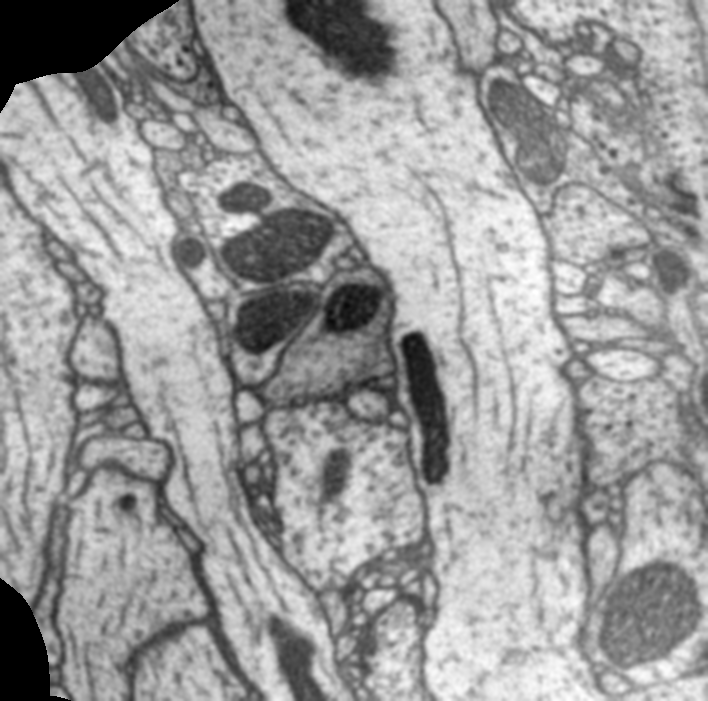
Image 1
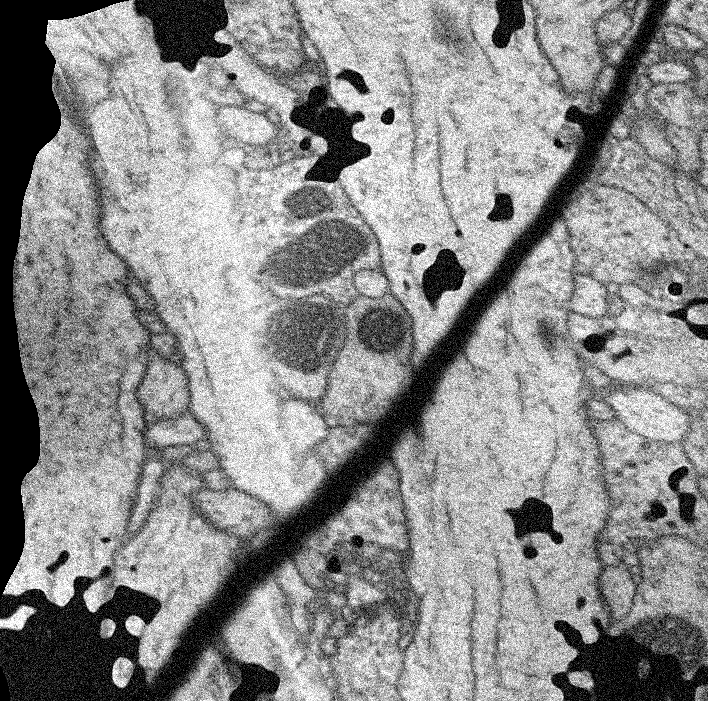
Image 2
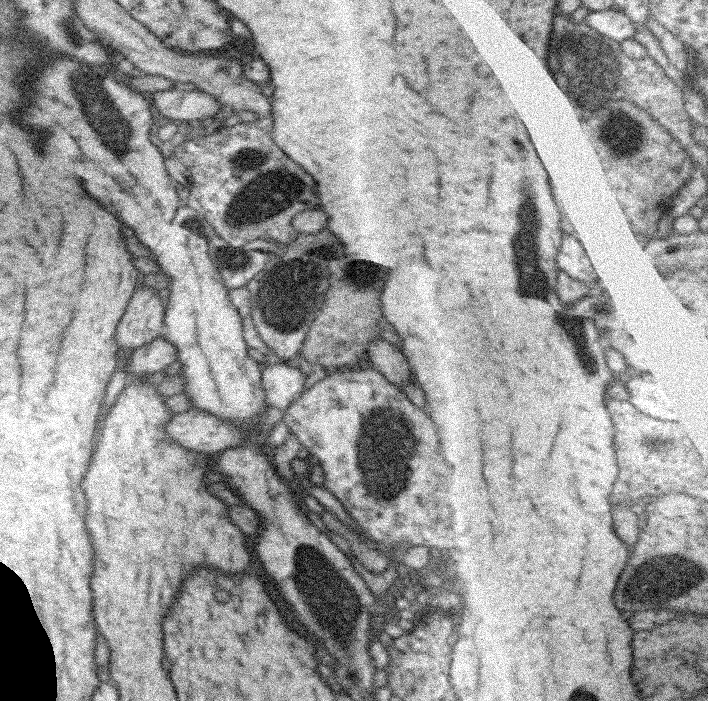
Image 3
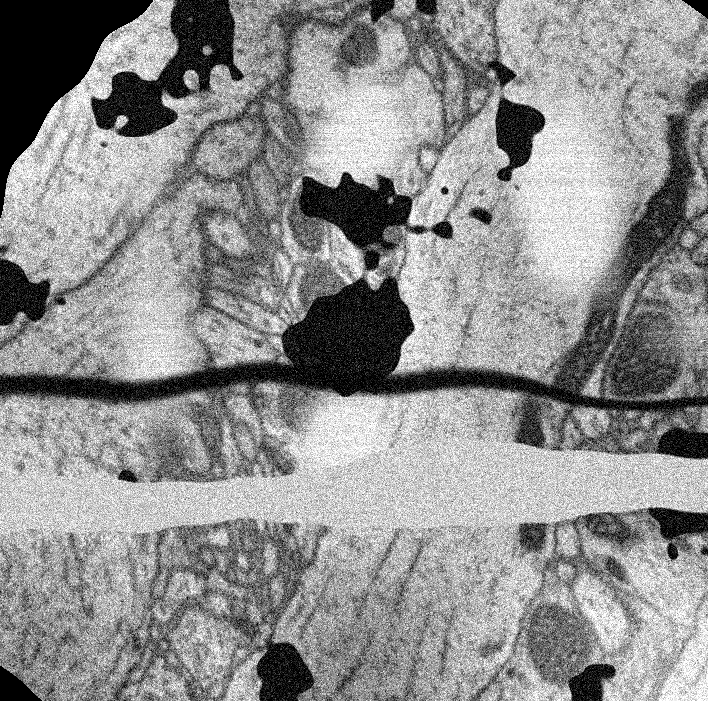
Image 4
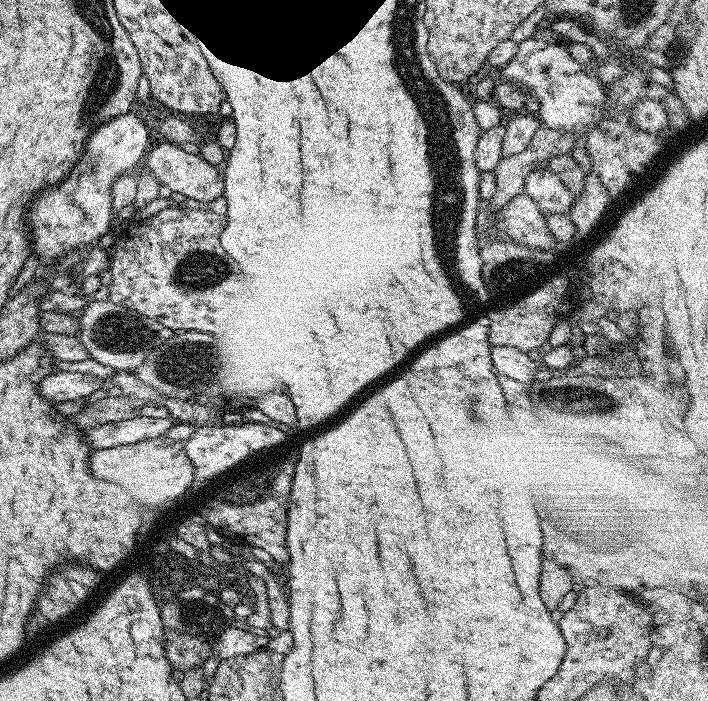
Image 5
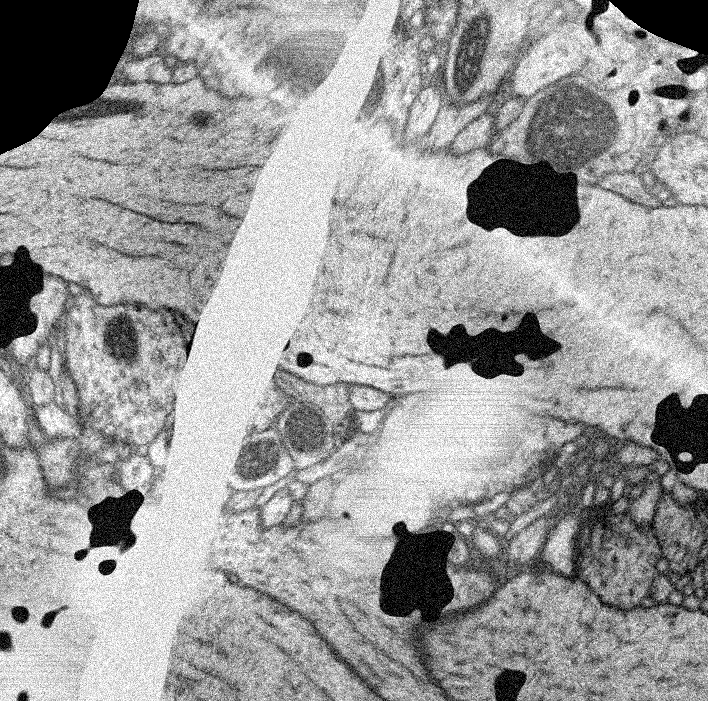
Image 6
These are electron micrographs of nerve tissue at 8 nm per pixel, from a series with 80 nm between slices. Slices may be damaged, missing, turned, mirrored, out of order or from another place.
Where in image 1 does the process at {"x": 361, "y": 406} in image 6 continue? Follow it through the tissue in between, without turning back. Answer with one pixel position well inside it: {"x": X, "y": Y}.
{"x": 365, "y": 402}

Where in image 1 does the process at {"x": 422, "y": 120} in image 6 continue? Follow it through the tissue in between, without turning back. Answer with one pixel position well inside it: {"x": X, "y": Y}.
{"x": 567, "y": 280}

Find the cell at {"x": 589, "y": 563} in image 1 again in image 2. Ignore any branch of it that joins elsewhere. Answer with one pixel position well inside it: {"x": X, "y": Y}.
{"x": 616, "y": 588}

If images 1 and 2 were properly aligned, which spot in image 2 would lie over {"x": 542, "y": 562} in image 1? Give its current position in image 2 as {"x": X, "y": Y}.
{"x": 543, "y": 593}

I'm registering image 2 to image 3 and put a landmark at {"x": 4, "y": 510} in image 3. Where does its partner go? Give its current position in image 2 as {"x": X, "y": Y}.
{"x": 29, "y": 576}

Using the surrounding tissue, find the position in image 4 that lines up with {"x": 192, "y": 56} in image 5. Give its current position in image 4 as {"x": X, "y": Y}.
{"x": 482, "y": 15}

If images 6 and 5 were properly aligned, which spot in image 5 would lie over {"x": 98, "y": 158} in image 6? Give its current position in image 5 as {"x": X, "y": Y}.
{"x": 369, "y": 143}

